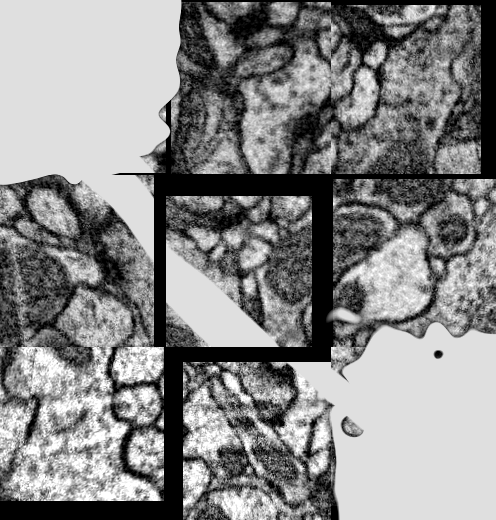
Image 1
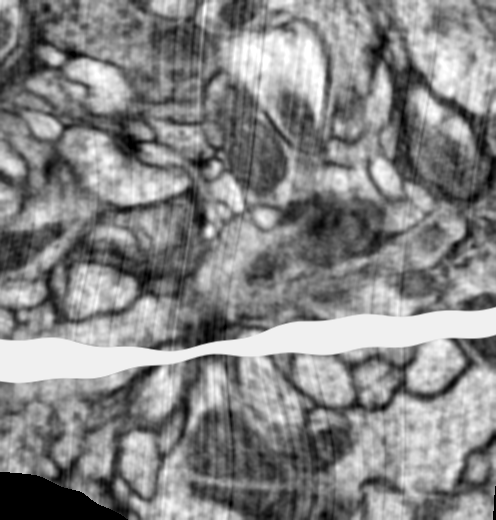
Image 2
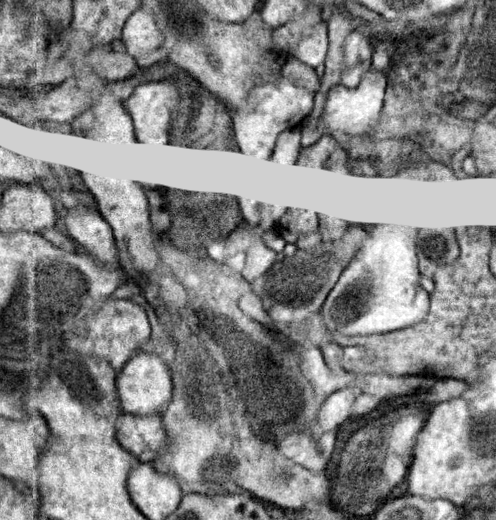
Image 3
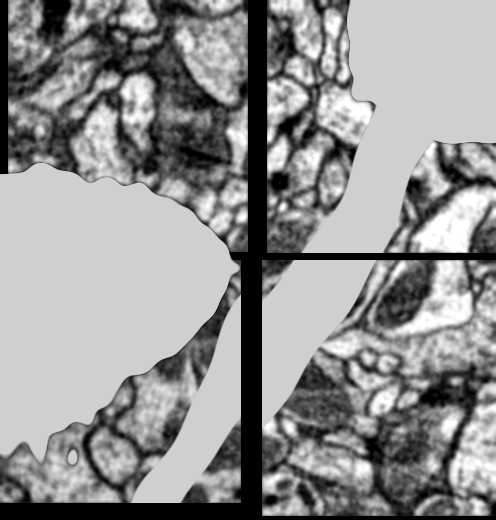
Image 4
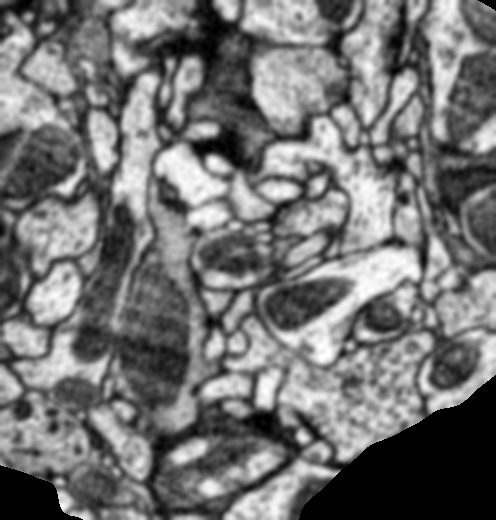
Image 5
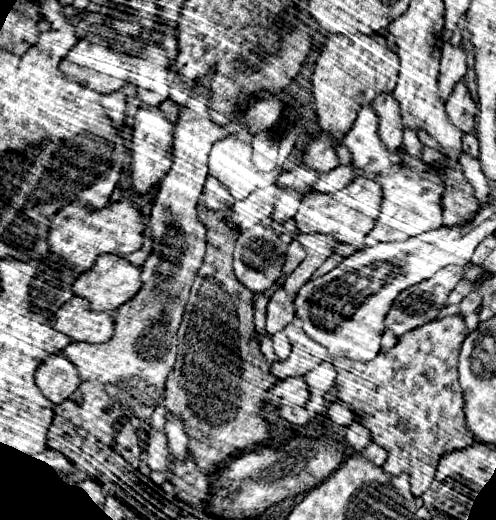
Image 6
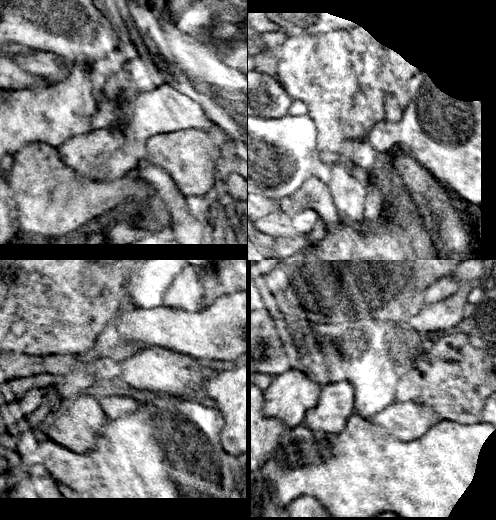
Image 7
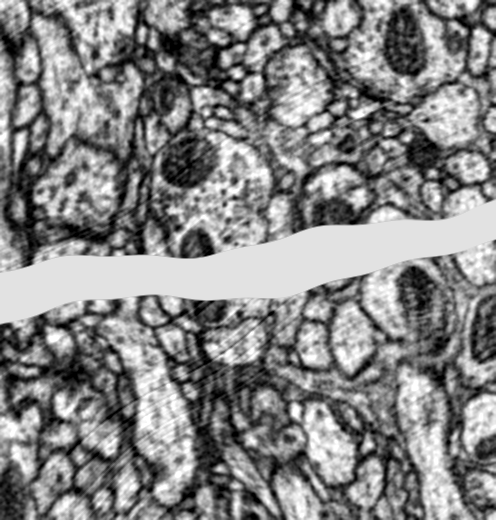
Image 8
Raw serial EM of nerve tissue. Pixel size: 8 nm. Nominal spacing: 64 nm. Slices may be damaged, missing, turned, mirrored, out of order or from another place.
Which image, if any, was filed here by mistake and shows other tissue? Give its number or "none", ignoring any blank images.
8

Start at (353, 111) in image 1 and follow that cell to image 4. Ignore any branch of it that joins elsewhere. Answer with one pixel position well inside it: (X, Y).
(348, 112)

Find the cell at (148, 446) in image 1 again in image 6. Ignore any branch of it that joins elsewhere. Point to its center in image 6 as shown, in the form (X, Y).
(57, 378)

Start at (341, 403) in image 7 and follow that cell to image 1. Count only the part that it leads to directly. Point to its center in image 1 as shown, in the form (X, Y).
(140, 403)

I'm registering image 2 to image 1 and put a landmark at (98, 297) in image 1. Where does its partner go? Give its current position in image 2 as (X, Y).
(236, 382)

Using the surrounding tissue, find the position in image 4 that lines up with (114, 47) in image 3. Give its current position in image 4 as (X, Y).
(110, 31)

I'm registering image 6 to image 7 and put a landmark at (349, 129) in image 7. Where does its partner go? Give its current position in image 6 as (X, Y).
(366, 400)

